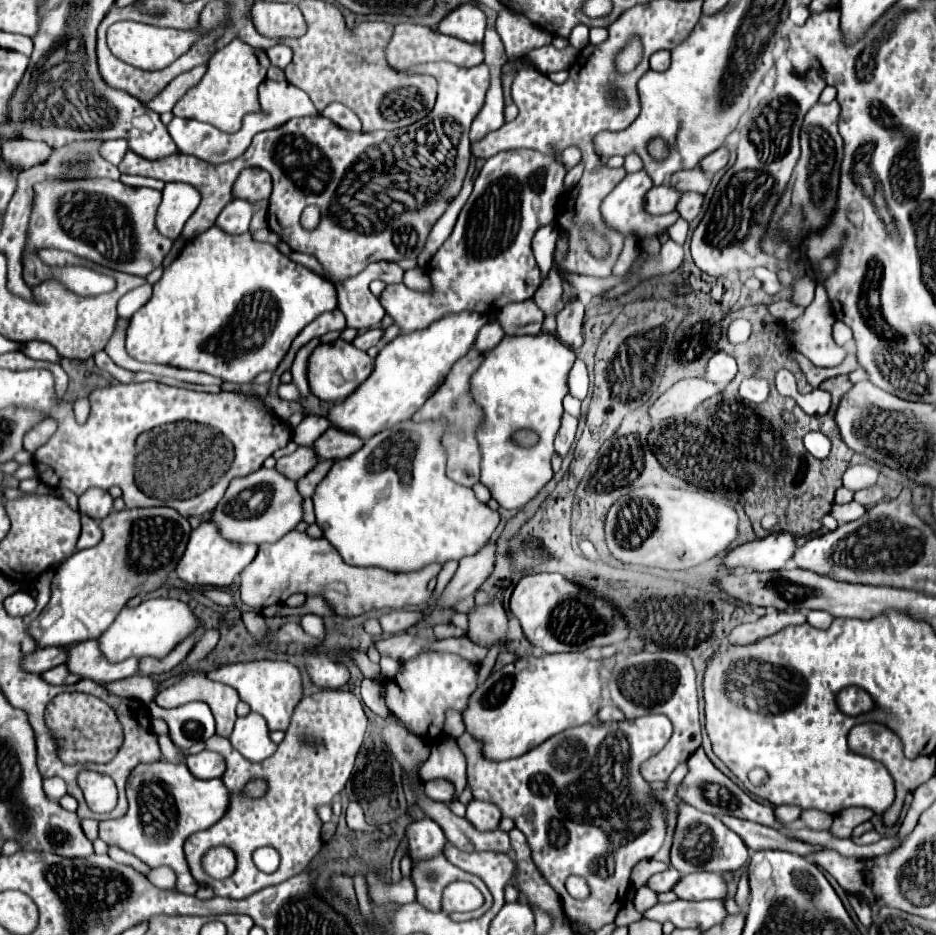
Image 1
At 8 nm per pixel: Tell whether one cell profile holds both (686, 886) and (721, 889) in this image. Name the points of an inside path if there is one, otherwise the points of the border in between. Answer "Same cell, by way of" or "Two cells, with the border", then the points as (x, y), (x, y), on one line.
Same cell, by way of (703, 885)

